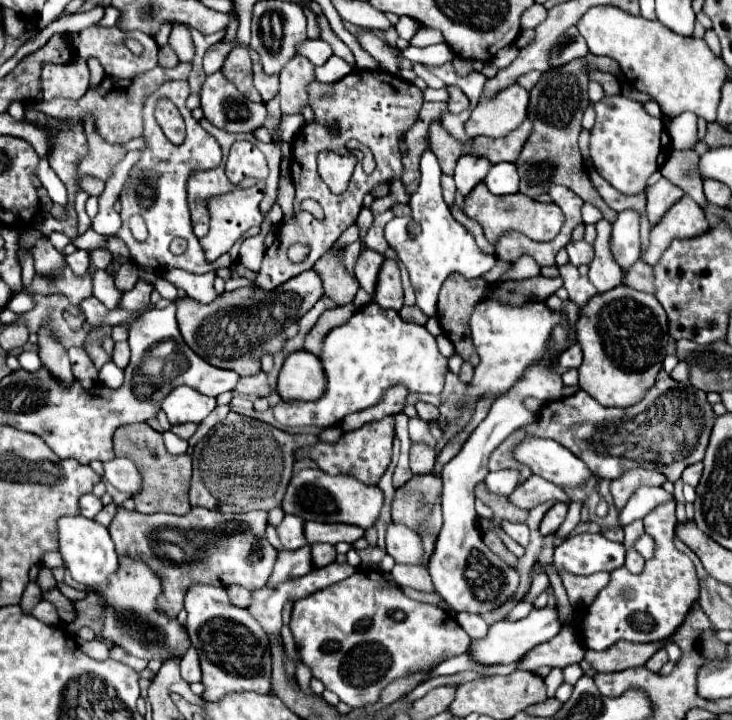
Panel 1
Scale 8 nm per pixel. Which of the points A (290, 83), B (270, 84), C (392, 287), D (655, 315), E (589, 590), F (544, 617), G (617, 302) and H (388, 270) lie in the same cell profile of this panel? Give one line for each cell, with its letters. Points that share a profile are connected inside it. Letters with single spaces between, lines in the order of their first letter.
A
B
C H
D G
E
F

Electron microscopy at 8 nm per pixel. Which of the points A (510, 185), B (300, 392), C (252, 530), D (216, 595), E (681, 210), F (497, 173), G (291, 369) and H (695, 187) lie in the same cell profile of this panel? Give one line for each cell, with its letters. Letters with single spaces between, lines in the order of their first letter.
A F
B G
C
D
E
H

